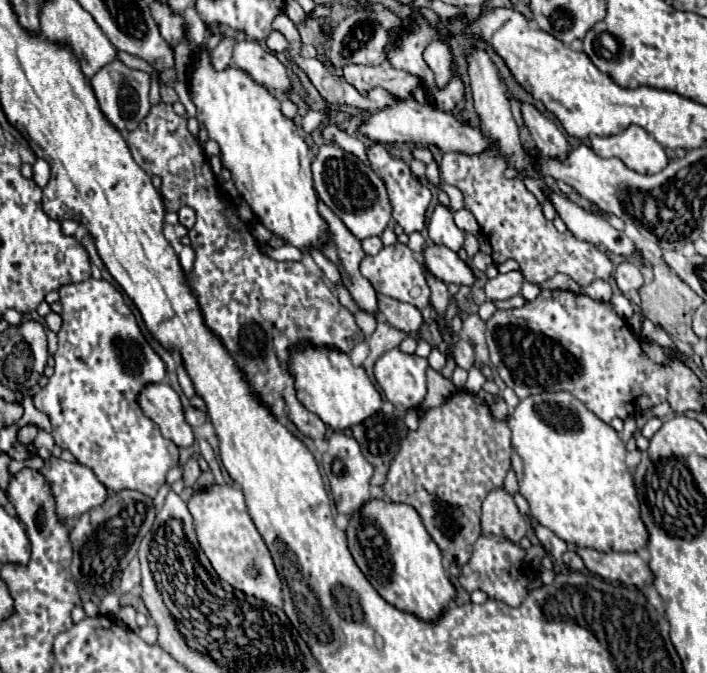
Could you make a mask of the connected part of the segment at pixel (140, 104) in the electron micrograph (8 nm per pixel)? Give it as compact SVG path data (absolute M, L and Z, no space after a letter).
M112 60L108 66L102 66L94 78L90 80L100 110L104 112L104 116L118 128L118 130L134 130L138 128L140 120L148 114L150 110L150 98L148 98L148 90L150 90L150 76L142 70L134 70L124 66L120 60Z

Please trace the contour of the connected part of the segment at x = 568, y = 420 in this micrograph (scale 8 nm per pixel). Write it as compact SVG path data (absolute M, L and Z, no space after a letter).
M544 392L520 400L508 416L512 430L512 468L518 472L520 494L530 504L536 522L550 528L570 546L592 548L598 552L638 552L648 544L648 530L640 518L640 502L632 474L626 466L626 446L618 432L592 414L584 402L568 392Z

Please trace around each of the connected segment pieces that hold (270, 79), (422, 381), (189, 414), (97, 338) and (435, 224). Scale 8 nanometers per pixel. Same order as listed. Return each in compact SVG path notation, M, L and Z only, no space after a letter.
M242 40L234 46L234 64L246 70L256 82L282 94L292 92L292 80L286 66L272 54L266 52L258 42Z
M398 348L378 358L374 376L384 396L396 410L420 408L426 398L426 368L428 360L416 354L404 354Z
M188 406L188 408L184 410L184 420L186 420L192 428L198 428L200 424L206 422L206 414L200 412L200 410L196 410L194 406Z
M90 278L90 280L78 282L78 284L62 286L58 292L60 292L60 304L62 304L62 328L60 328L60 332L58 332L58 350L56 350L56 354L54 354L54 362L56 362L56 364L54 364L54 374L52 374L52 378L48 378L48 384L46 384L38 394L34 394L34 406L50 416L50 422L52 422L52 436L54 436L56 444L58 444L62 450L72 452L80 464L88 466L88 468L96 474L96 478L98 478L108 490L118 492L118 490L124 490L124 488L132 488L132 490L140 490L142 494L154 498L156 492L158 492L158 488L166 482L168 470L178 464L178 446L176 446L172 440L164 438L164 436L160 434L158 426L156 426L150 418L146 418L146 416L142 414L140 406L136 404L136 396L138 396L138 392L142 390L142 386L144 386L146 382L162 382L162 380L166 378L166 366L164 366L164 362L160 360L160 356L154 352L154 348L152 348L152 346L146 342L146 338L142 336L142 332L140 332L140 328L138 328L138 324L136 324L136 318L134 318L134 314L132 314L132 310L126 306L126 302L122 300L122 294L120 294L112 284L108 284L106 280L94 280L94 278Z
M436 204L428 222L428 232L434 244L444 244L454 252L462 248L464 232L454 224L450 208L446 208L444 204Z

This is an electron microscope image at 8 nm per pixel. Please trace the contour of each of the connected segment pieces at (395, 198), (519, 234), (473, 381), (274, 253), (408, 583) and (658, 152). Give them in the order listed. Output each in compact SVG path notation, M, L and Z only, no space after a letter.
M378 144L368 148L368 158L370 158L372 170L386 182L388 196L390 196L390 202L392 202L392 208L394 208L394 212L392 212L394 220L404 228L406 234L412 234L416 230L420 232L426 226L426 208L430 204L430 198L432 198L430 190L416 180L416 176L410 172L406 162L392 158L386 148L382 148Z
M450 152L442 156L440 176L442 182L452 184L464 194L464 208L474 214L482 234L492 246L494 264L502 264L508 258L514 258L520 264L522 274L532 284L544 284L556 272L568 274L582 286L592 284L594 280L608 280L614 266L606 252L596 244L580 242L572 232L558 232L550 220L542 214L540 202L526 190L520 178L504 178L506 162L494 154L466 156Z
M470 368L468 370L468 380L464 384L464 390L472 392L472 394L478 394L478 390L482 390L484 382L486 382L486 378L482 376L482 372L478 368Z
M284 244L283 246L277 249L265 245L262 247L262 252L273 260L276 260L277 262L295 262L300 261L302 259L302 252L296 247L289 244Z
M372 498L364 502L356 514L350 514L346 538L358 568L376 592L392 606L416 614L422 620L436 620L446 604L454 600L456 590L446 578L442 552L424 530L420 514L416 514L412 506Z
M630 124L614 136L592 136L590 146L604 158L620 158L630 170L640 174L656 174L668 166L664 148L636 124Z

